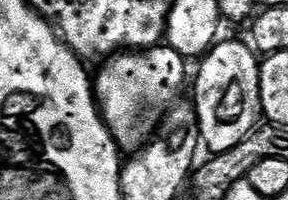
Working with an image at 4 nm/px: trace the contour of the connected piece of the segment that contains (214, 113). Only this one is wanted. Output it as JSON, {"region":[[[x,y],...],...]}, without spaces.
{"region":[[[227,39],[216,42],[205,55],[202,56],[199,67],[199,76],[195,79],[195,112],[199,118],[199,137],[204,148],[208,152],[220,155],[233,145],[240,143],[256,127],[260,126],[263,115],[263,102],[261,101],[261,81],[259,80],[259,68],[261,59],[258,54],[246,42],[238,43],[235,39]]]}

